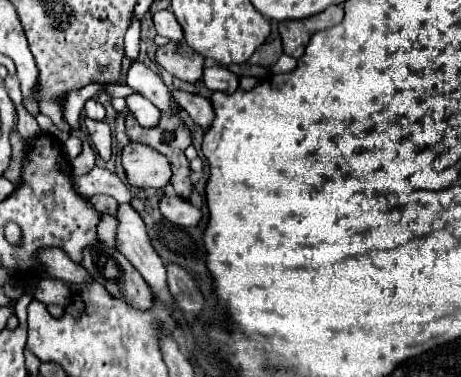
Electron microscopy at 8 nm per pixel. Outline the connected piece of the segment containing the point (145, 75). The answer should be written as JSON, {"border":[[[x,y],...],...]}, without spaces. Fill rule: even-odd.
{"border":[[[134,61],[128,69],[126,75],[126,83],[128,87],[132,87],[136,93],[144,95],[148,101],[152,101],[158,109],[162,111],[170,111],[174,107],[172,97],[168,93],[168,87],[162,83],[160,75],[154,73],[152,69],[148,69],[144,63]]]}

